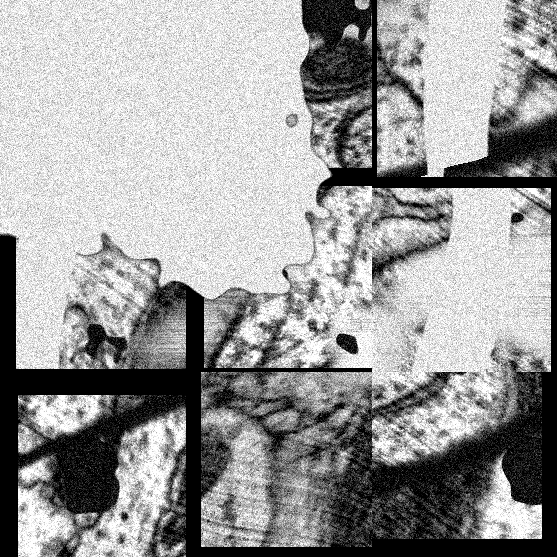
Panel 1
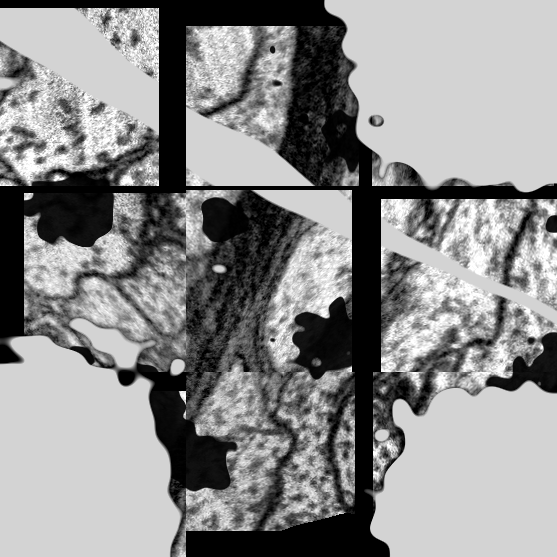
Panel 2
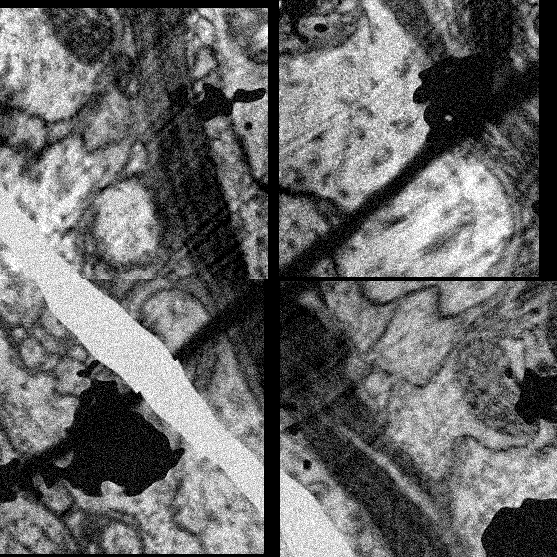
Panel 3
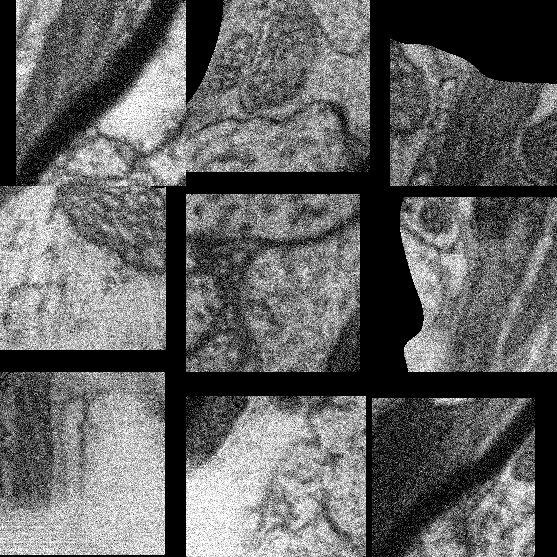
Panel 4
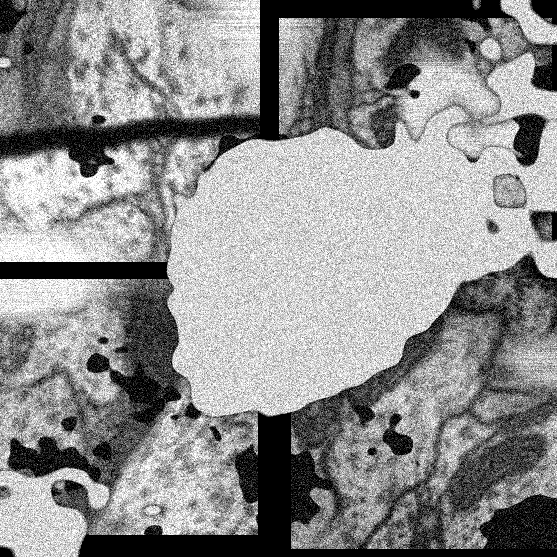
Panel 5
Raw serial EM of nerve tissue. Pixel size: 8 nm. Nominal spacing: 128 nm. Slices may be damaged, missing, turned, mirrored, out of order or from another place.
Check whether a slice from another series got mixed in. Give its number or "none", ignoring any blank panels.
none

